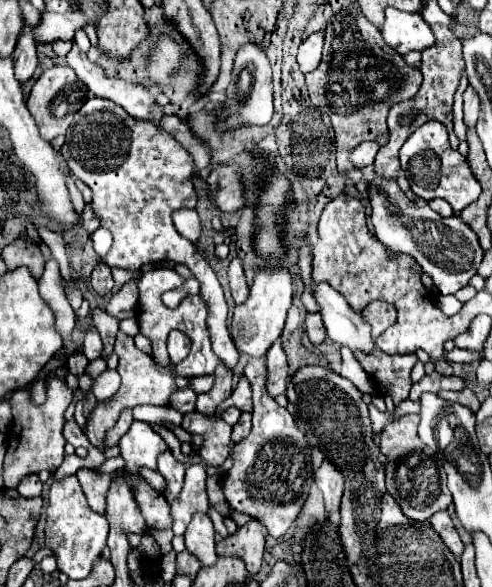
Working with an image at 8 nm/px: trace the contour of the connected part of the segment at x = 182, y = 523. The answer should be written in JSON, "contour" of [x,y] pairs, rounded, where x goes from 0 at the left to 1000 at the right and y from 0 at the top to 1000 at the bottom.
{"contour":[[[390,792],[378,799],[374,833],[362,850],[350,857],[350,881],[354,911],[374,911],[394,871],[423,871],[423,847],[419,847],[419,799],[415,792]]]}

